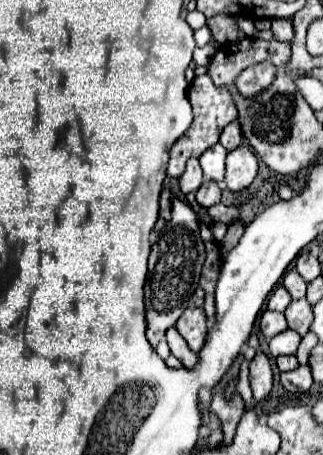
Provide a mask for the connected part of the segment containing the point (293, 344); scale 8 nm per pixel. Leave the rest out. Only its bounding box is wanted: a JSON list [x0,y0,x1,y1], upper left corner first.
[269,330,301,356]

